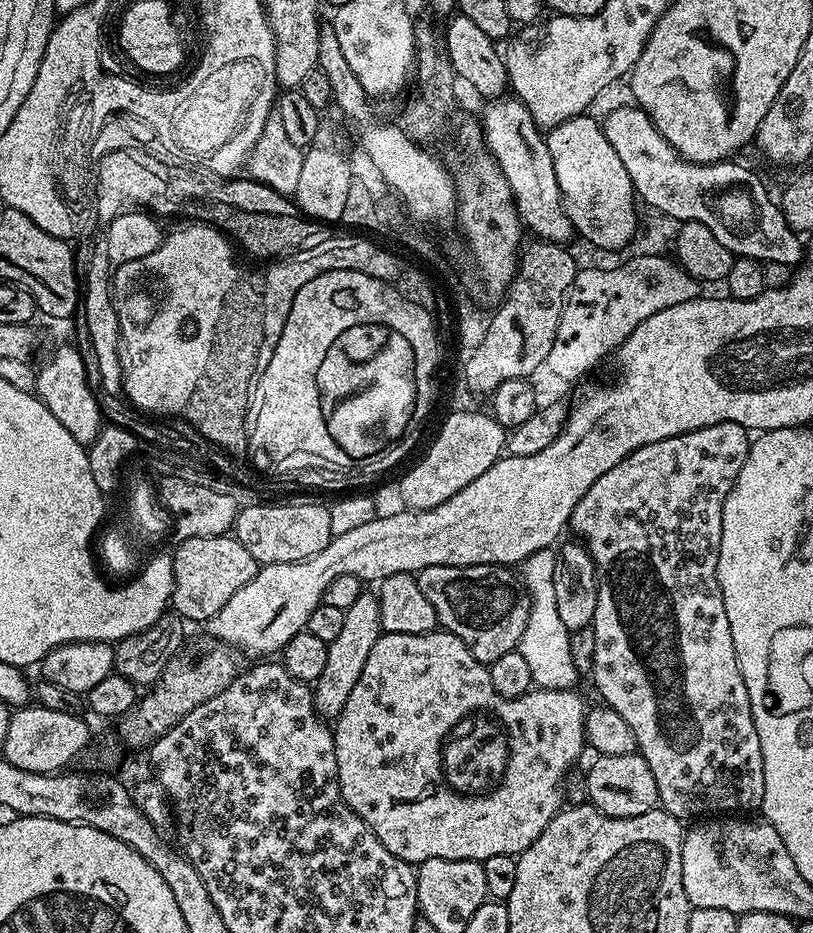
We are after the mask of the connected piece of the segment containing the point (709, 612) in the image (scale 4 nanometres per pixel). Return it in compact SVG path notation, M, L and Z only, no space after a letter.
M718 422L714 426L690 430L674 438L662 438L662 442L650 442L650 446L642 446L634 450L634 454L622 458L614 470L606 470L606 474L602 474L602 478L598 478L598 482L594 482L586 494L582 494L582 502L578 502L572 511L570 521L571 531L576 531L581 536L577 537L586 542L596 567L598 606L594 606L594 618L590 625L594 630L594 658L590 677L604 699L601 701L622 714L626 724L634 730L639 755L646 758L654 774L654 782L658 782L659 807L681 822L688 822L691 816L708 818L713 814L752 814L755 808L757 811L764 807L764 755L758 742L758 730L752 721L750 694L738 666L734 638L730 638L730 618L726 618L726 606L718 582L722 510L730 490L736 484L738 470L742 470L746 462L749 443L749 429L734 422Z

